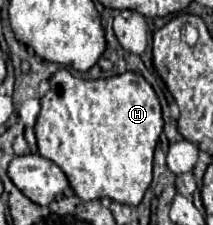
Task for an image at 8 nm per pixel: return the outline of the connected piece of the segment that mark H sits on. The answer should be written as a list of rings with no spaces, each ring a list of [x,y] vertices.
[[[60,69],[52,75],[50,79],[50,89],[48,93],[42,97],[42,109],[40,109],[40,115],[38,115],[38,121],[36,121],[36,139],[38,139],[38,153],[42,157],[48,157],[52,159],[68,177],[68,183],[70,187],[74,189],[74,193],[84,199],[84,201],[92,201],[92,199],[100,199],[100,197],[110,197],[112,201],[118,201],[118,203],[124,203],[124,205],[138,205],[150,185],[150,181],[153,179],[153,162],[154,162],[154,149],[158,145],[158,139],[160,139],[160,133],[164,128],[164,120],[162,117],[162,109],[154,89],[150,87],[150,83],[146,83],[146,79],[140,75],[140,73],[132,73],[132,71],[126,71],[122,75],[114,75],[114,77],[108,77],[108,79],[78,79],[74,77],[68,69]]]

